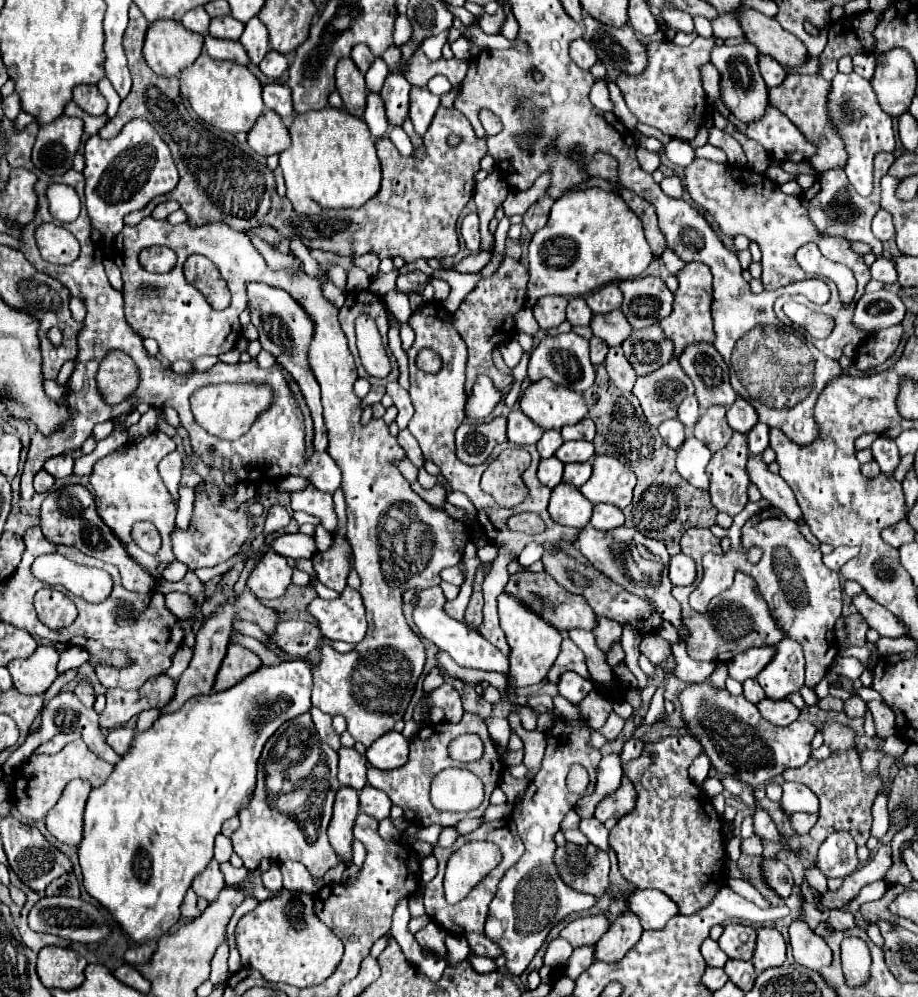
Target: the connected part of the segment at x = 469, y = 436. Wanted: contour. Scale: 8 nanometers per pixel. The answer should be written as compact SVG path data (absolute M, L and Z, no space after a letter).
M495 417L489 423L463 423L457 437L457 457L467 465L481 465L491 455L493 447L507 441L507 417Z

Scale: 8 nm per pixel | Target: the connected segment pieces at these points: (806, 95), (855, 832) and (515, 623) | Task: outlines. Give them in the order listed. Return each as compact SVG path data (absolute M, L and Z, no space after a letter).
M787 75L781 85L769 89L771 105L783 111L805 133L805 137L809 137L809 141L817 143L817 153L809 159L809 163L815 167L817 173L823 173L835 167L845 167L847 163L843 141L837 137L835 129L829 125L825 115L827 93L829 93L829 81L825 81L821 75Z
M857 749L851 751L841 751L841 753L833 753L829 759L817 761L817 759L809 759L803 767L797 769L785 769L783 773L785 781L799 781L805 783L809 789L813 789L821 801L821 809L819 809L819 819L811 829L811 837L815 841L825 841L825 837L829 837L829 833L835 831L847 831L853 835L857 845L865 845L869 835L871 835L871 807L877 799L877 795L881 795L885 791L885 781L879 775L867 775L861 767L861 757Z
M501 593L501 597L499 597L499 619L501 619L501 629L505 631L507 643L511 647L511 653L509 653L507 687L505 687L503 695L493 685L489 685L483 692L483 698L485 701L489 701L491 705L503 701L513 687L521 689L521 687L527 687L527 685L541 683L547 677L553 661L557 659L559 645L561 645L561 633L557 629L553 629L549 623L545 623L541 617L533 615L525 605L521 605L517 599L509 597L505 593Z

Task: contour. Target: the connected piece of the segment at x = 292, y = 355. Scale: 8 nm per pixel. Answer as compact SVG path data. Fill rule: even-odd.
M249 283L247 293L249 293L249 307L251 307L251 323L259 331L261 347L265 351L269 351L277 359L277 363L299 385L299 389L305 397L305 403L311 411L311 419L313 419L313 451L323 453L327 449L327 431L325 431L323 419L320 386L317 385L317 379L313 377L313 371L309 369L309 359L307 359L309 357L307 355L309 353L309 341L313 339L313 319L283 289L269 287L265 283Z

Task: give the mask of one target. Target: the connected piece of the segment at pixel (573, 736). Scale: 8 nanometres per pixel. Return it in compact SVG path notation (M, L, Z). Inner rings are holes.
M557 719L555 725L545 733L547 735L547 751L541 763L539 773L529 781L529 787L525 795L535 795L531 799L521 799L515 803L513 821L517 825L519 837L525 845L525 853L501 879L495 899L489 905L489 915L485 923L485 937L497 943L503 951L503 957L507 961L509 975L517 977L521 975L533 955L543 945L547 933L551 927L555 927L563 917L569 913L581 913L591 909L597 903L597 897L577 893L569 889L557 875L557 869L551 865L551 857L555 851L553 835L559 831L559 823L563 821L565 813L575 807L575 803L581 799L581 795L569 793L565 787L567 771L573 763L583 765L589 771L589 787L585 793L593 793L597 765L599 765L599 751L591 749L587 745L589 741L589 729L579 729L575 723Z

